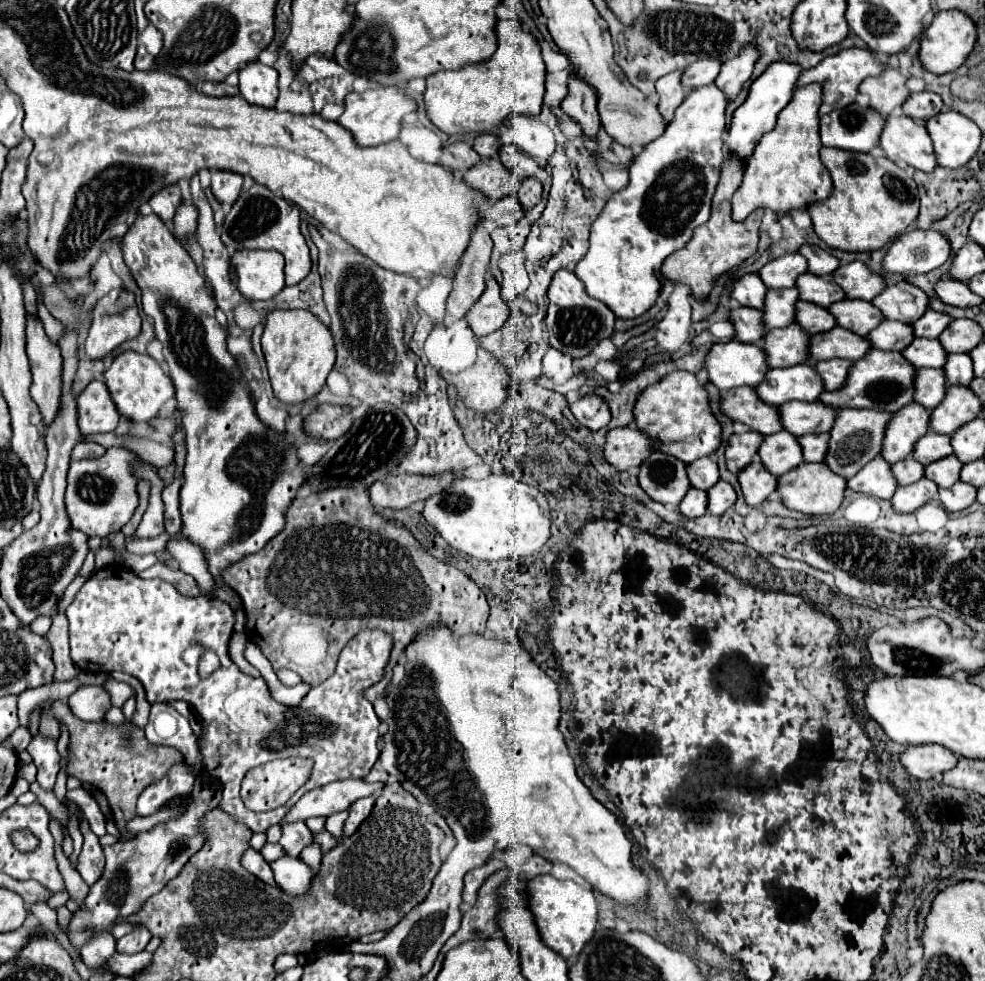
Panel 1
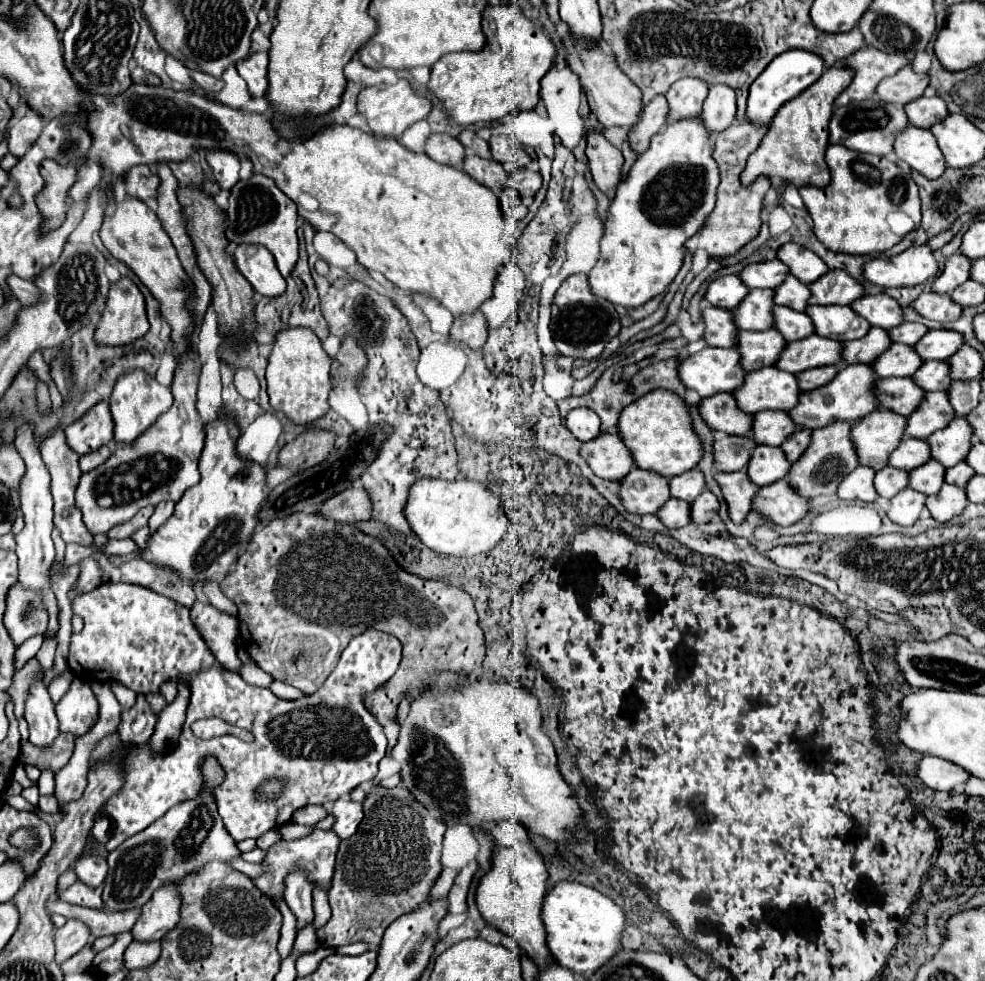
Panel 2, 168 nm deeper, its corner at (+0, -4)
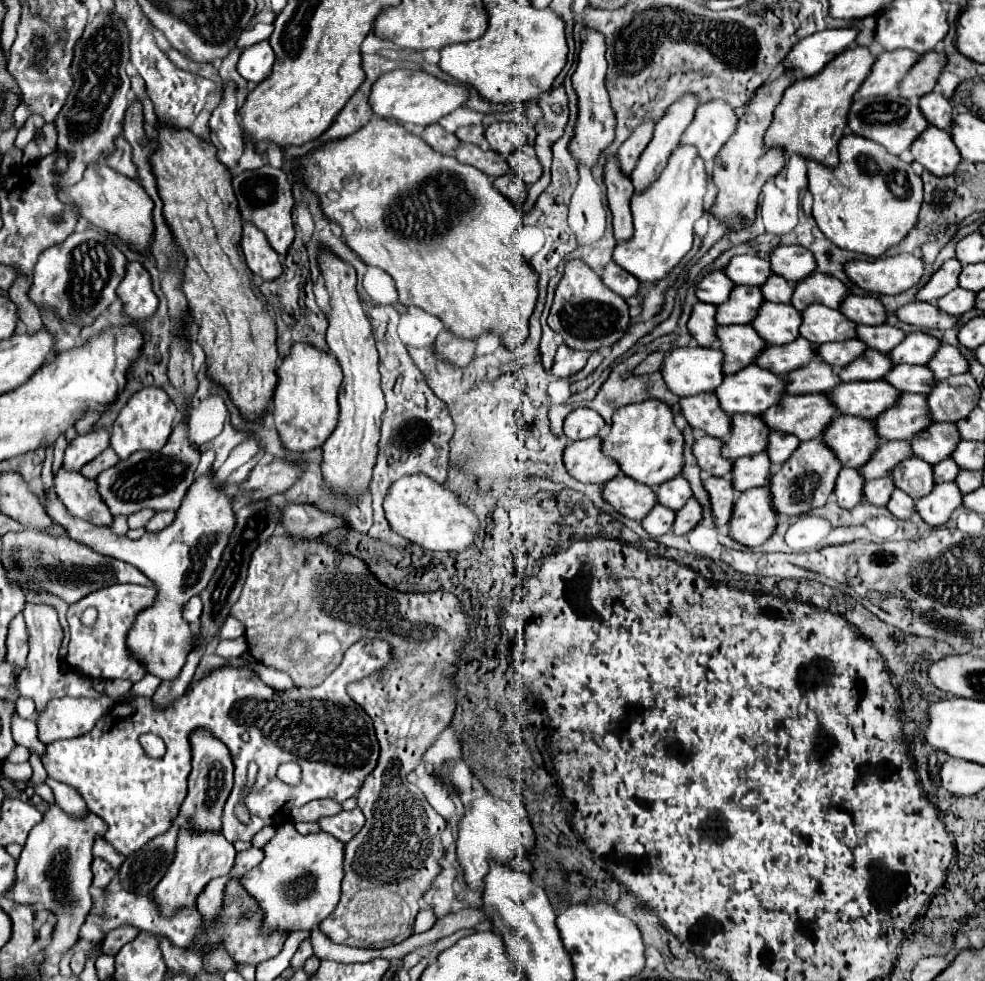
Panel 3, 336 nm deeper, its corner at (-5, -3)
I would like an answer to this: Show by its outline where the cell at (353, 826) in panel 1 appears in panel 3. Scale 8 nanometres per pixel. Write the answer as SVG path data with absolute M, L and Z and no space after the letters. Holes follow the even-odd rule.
M354 808L354 810L342 810L336 816L330 818L320 818L318 820L320 828L332 836L336 836L340 842L348 842L350 838L354 838L360 828L364 826L364 814L362 810Z

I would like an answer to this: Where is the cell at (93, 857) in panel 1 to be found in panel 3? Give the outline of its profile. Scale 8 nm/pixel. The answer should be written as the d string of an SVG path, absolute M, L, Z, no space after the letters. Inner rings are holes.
M94 858L92 860L92 874L94 874L94 888L106 888L110 884L110 880L114 878L114 868L102 860L102 858Z

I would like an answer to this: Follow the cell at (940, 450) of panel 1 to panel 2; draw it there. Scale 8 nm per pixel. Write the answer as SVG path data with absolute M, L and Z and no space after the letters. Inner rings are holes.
M903 437L897 451L891 453L889 457L889 465L903 469L903 471L911 471L913 467L927 463L931 459L929 455L929 445L925 441L917 441L913 437Z

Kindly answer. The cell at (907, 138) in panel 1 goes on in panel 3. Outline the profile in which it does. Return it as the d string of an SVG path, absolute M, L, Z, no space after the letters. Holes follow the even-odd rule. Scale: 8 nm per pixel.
M928 126L910 146L910 152L916 162L920 162L934 176L954 174L960 158L958 148L954 146L950 134L936 126Z

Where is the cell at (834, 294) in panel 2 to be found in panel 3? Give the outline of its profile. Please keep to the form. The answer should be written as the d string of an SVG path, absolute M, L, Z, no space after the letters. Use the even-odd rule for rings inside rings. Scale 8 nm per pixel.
M814 272L796 284L796 290L792 296L792 306L800 312L814 302L824 304L828 308L840 308L842 300L848 294L850 294L850 290L846 288L846 284L842 284L832 274Z

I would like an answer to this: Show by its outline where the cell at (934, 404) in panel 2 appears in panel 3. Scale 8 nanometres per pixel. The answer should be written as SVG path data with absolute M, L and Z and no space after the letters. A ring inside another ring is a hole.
M902 394L896 406L880 414L876 420L876 432L882 440L910 440L930 426L930 410L926 410L924 394Z

